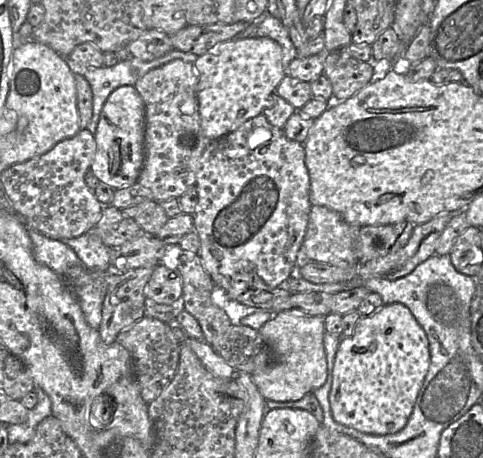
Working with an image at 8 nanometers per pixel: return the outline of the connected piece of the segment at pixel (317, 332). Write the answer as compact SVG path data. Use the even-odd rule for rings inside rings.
M280 312L259 330L268 345L273 362L252 375L252 380L266 401L298 401L323 386L327 378L327 360L323 345L324 317Z

